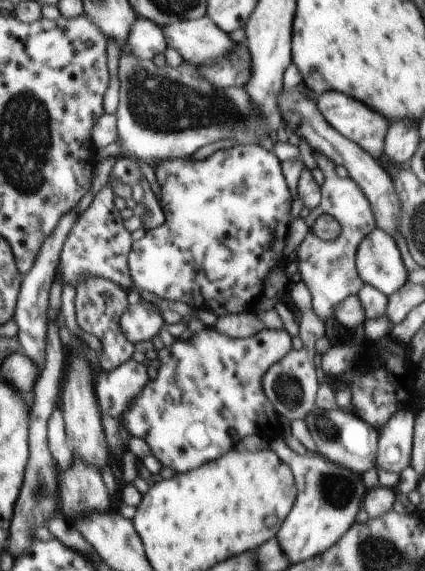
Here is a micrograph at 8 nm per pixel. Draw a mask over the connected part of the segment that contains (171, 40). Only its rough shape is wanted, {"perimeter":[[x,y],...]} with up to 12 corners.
{"perimeter":[[207,17],[163,24],[167,48],[195,66],[235,47]]}

